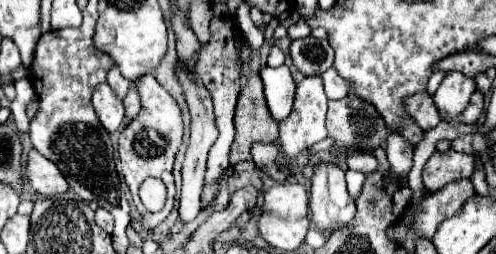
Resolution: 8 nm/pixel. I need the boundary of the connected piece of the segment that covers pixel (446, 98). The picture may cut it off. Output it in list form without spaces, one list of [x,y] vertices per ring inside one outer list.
[[[448,72],[448,76],[442,80],[440,88],[432,96],[434,104],[440,112],[440,118],[444,122],[458,118],[464,112],[464,108],[468,106],[468,100],[474,90],[476,90],[476,84],[472,78],[466,78],[460,72]]]

